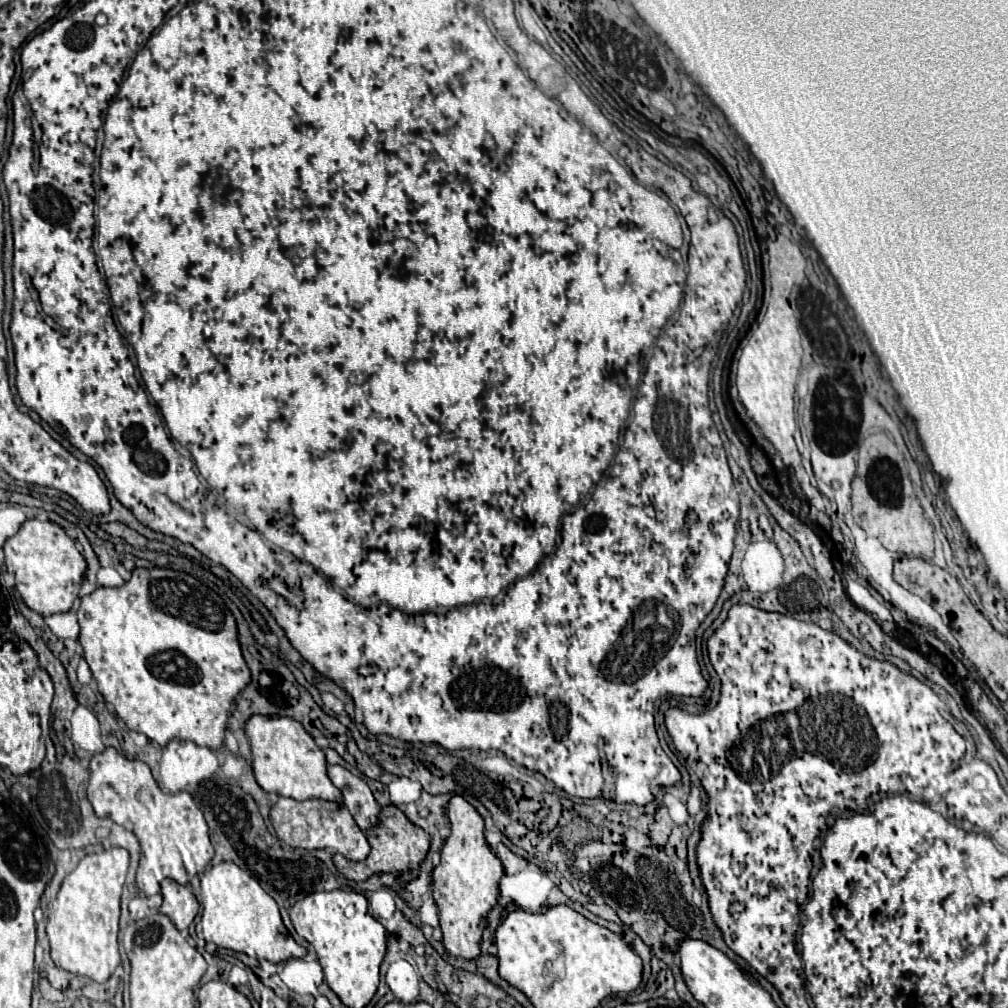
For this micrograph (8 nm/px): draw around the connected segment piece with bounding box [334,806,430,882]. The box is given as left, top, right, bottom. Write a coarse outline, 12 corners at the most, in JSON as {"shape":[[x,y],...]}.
{"shape":[[396,806],[368,828],[364,862],[334,854],[348,880],[378,872],[416,870],[430,836]]}

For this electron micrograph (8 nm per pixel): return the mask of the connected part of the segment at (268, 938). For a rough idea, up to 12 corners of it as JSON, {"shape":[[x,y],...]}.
{"shape":[[234,862],[202,876],[204,938],[304,958],[278,904]]}

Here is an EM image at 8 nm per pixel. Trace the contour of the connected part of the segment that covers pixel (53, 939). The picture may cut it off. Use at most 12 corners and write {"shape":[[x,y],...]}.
{"shape":[[124,848],[84,856],[48,904],[56,966],[120,964]]}

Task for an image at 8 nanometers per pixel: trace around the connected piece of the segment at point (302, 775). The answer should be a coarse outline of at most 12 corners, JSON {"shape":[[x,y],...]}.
{"shape":[[252,716],[246,734],[262,790],[342,800],[300,722]]}

